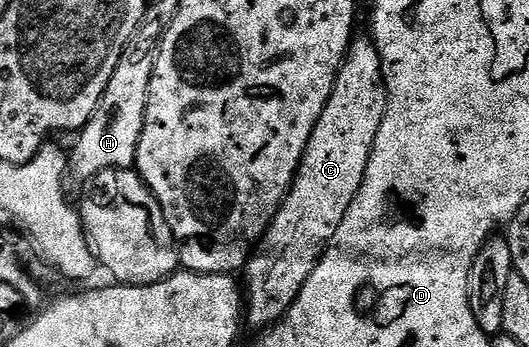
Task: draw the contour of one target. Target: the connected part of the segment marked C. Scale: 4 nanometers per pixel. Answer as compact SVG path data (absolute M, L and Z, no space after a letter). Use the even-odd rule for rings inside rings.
M352 39L351 47L347 49L347 59L337 74L333 94L329 94L329 102L325 102L325 110L321 110L321 118L317 118L317 126L305 146L295 180L277 214L271 219L270 226L263 231L263 237L255 245L247 260L247 267L242 269L241 291L245 297L245 320L258 330L266 330L279 323L291 309L297 294L301 294L301 286L309 282L309 274L313 274L333 234L337 234L341 218L345 218L349 206L353 206L353 198L357 198L357 190L365 178L373 142L377 138L377 130L381 130L387 109L387 87L383 81L379 51L374 39L366 39Z

